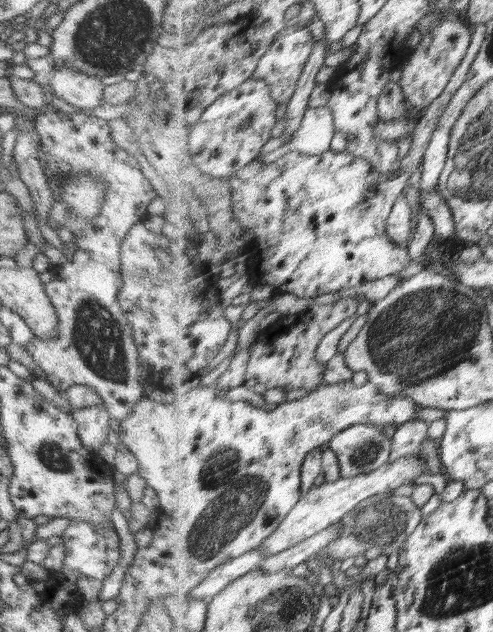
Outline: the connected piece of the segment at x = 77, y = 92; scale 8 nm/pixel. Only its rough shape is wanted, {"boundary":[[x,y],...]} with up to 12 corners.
{"boundary":[[50,73],[54,94],[80,110],[103,102],[99,77]]}

